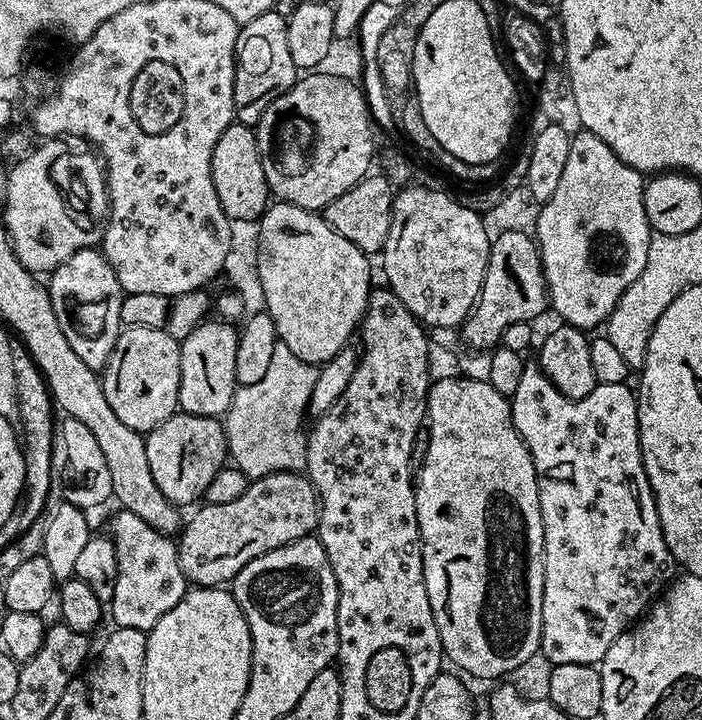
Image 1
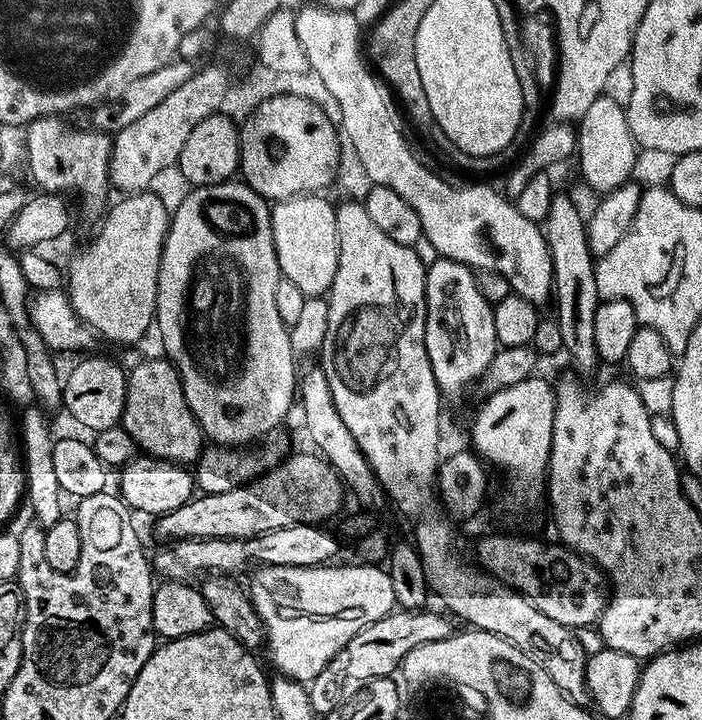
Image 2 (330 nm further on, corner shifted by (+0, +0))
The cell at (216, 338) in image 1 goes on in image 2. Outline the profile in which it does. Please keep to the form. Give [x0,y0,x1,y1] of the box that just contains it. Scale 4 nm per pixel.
[122,359,206,466]

